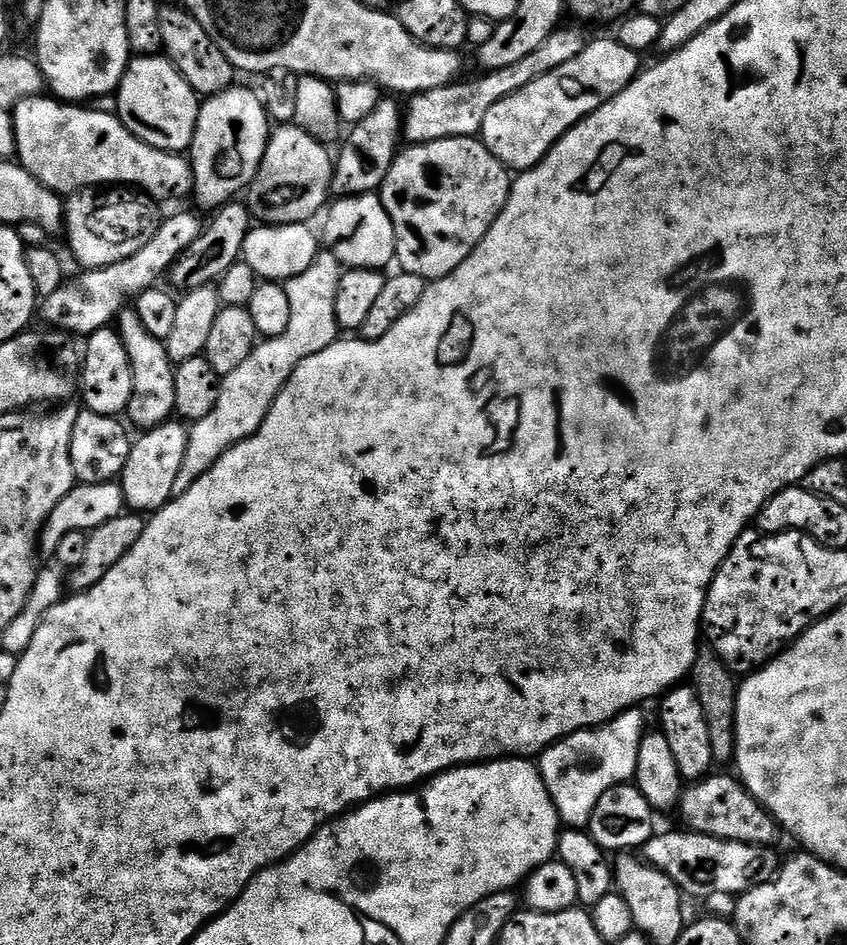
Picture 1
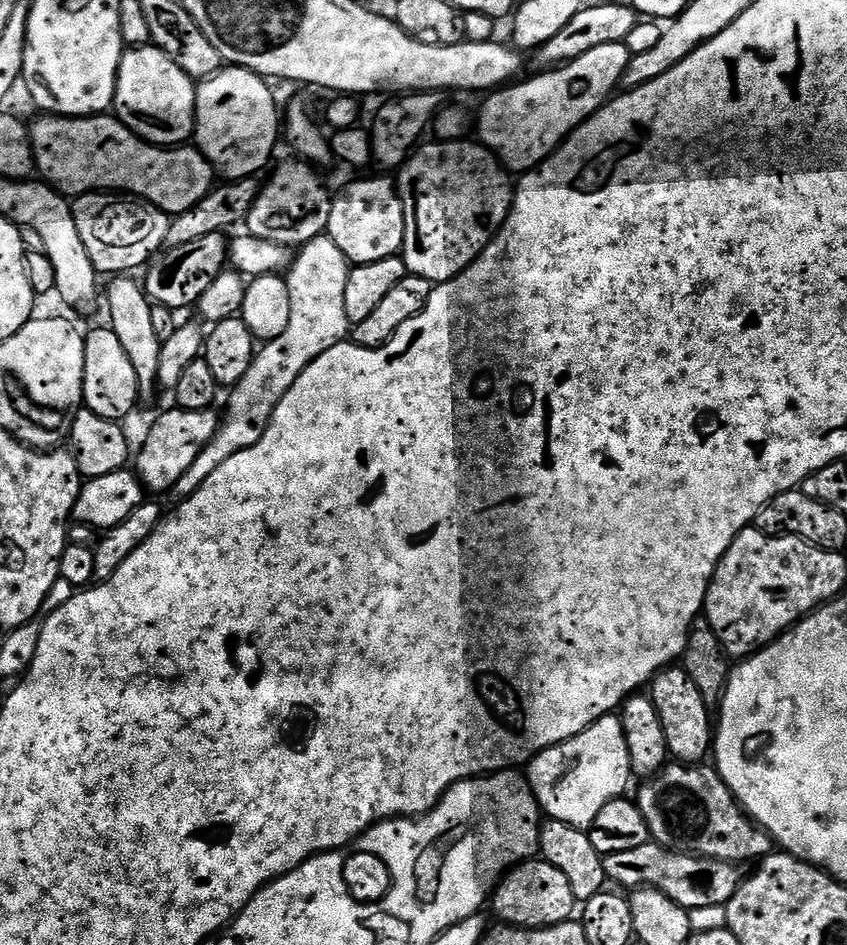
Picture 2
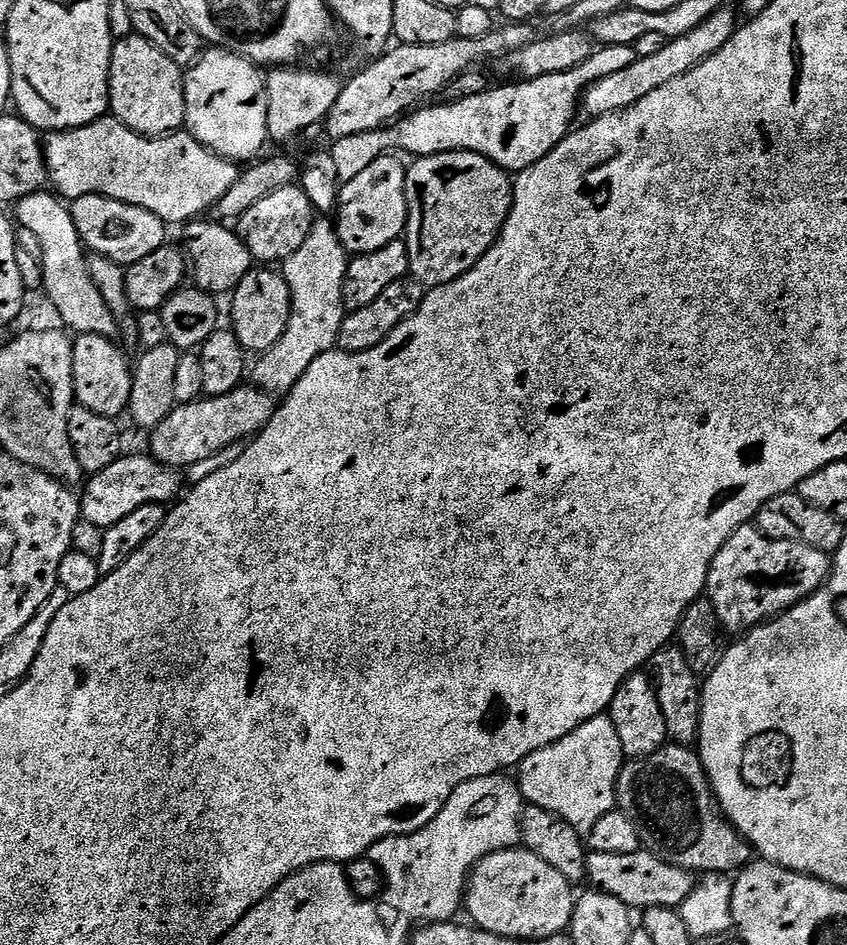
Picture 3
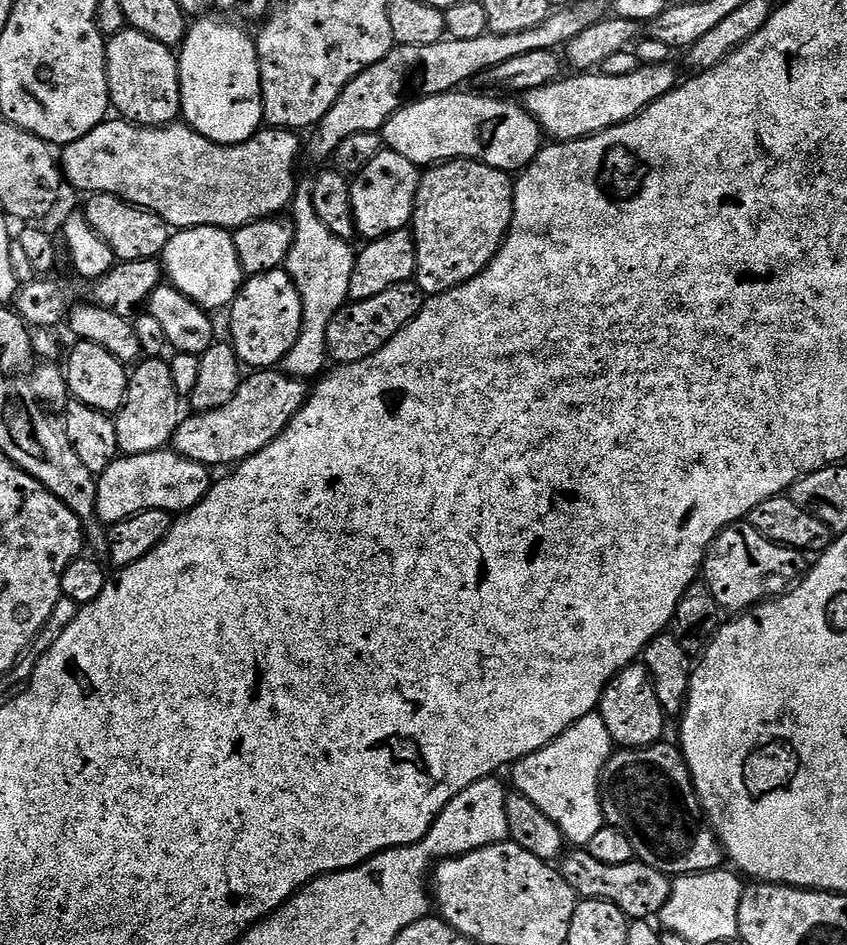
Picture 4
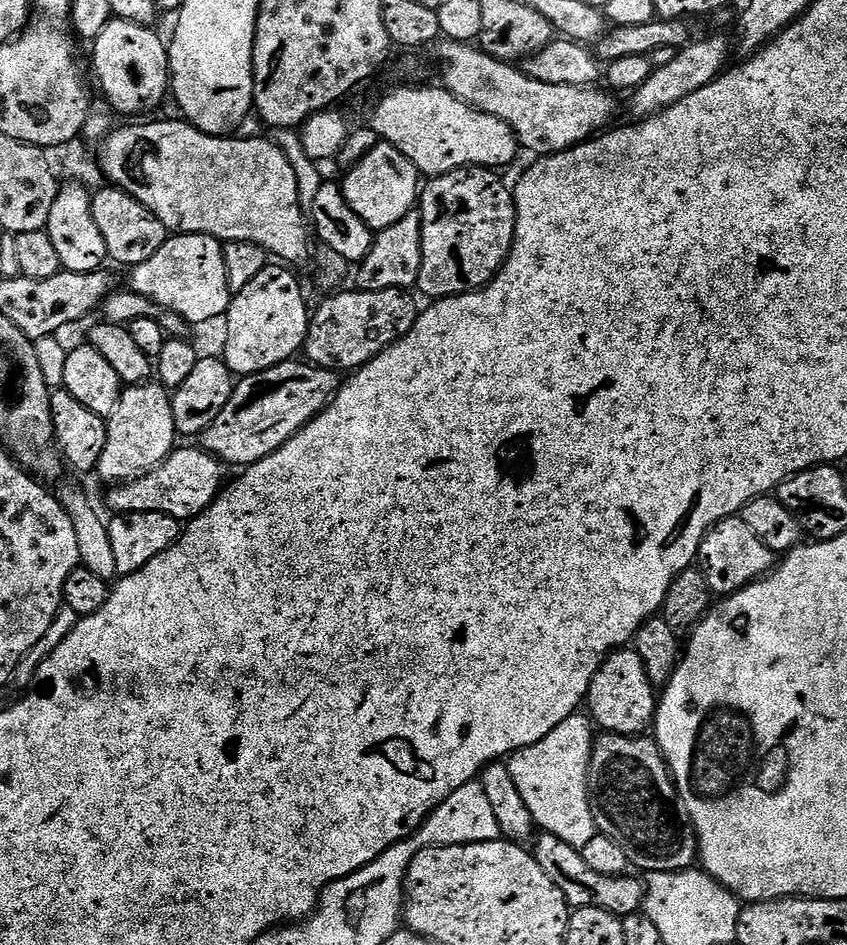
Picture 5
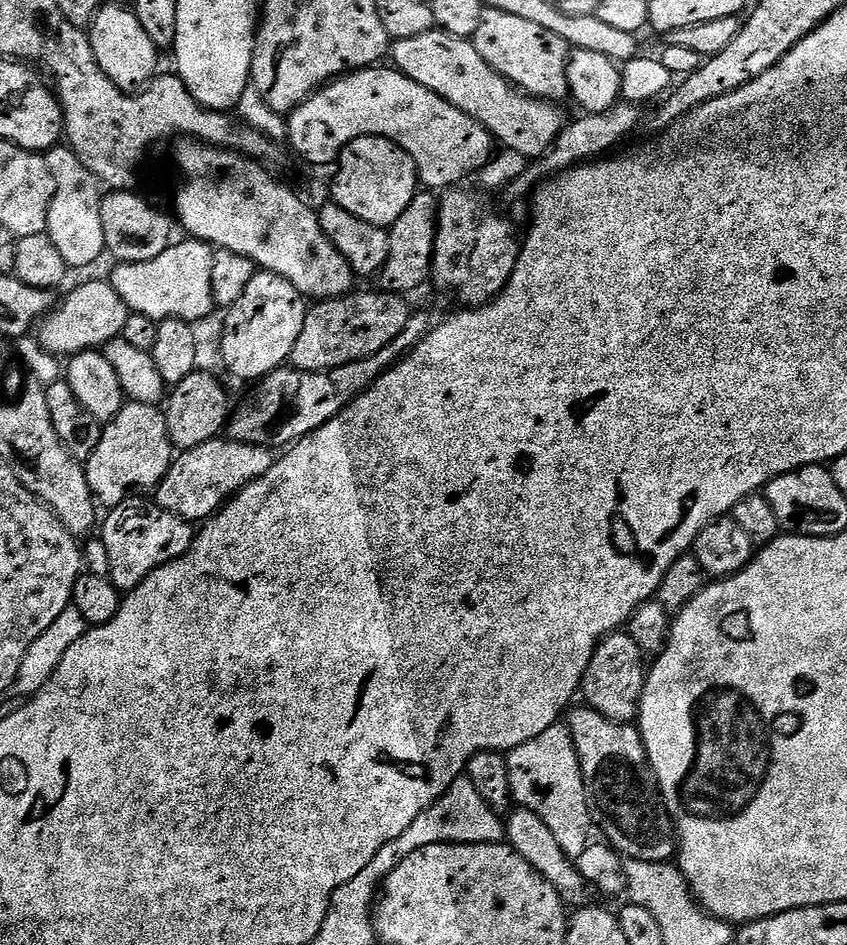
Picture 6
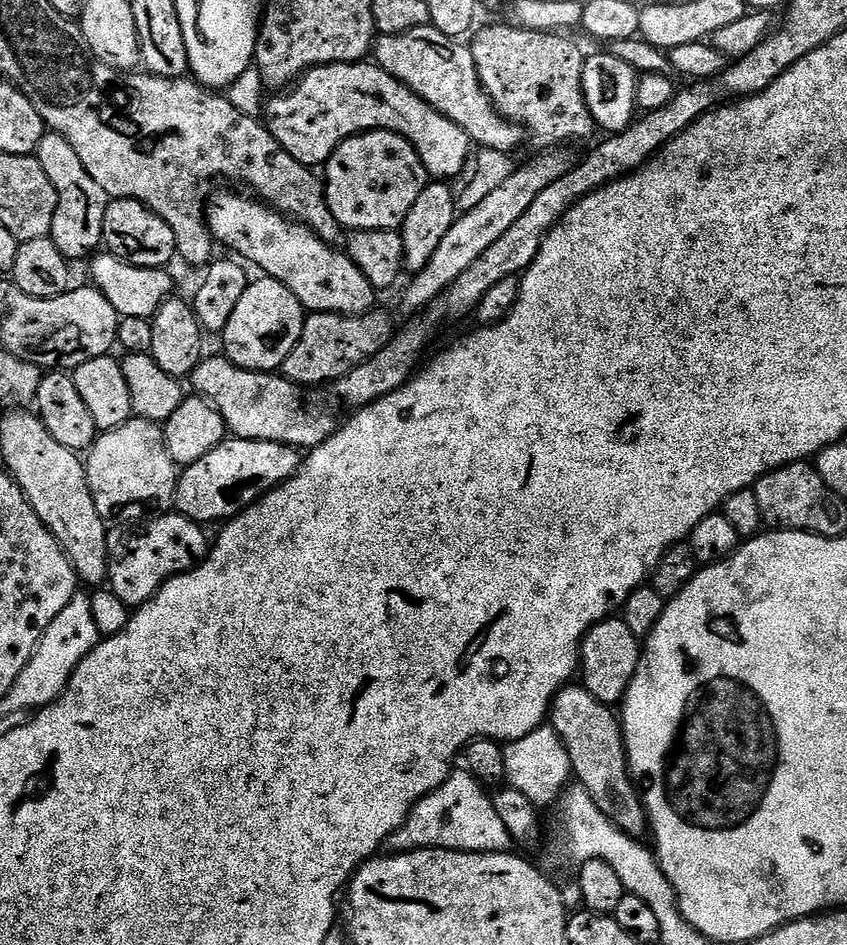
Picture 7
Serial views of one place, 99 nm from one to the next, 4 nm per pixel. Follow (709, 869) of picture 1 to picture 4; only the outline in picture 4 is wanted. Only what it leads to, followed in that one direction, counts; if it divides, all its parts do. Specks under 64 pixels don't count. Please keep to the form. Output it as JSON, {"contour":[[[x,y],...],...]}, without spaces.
{"contour":[[[586,850],[565,851],[559,861],[558,871],[566,878],[566,882],[570,882],[577,897],[610,902],[618,906],[618,910],[626,913],[629,921],[651,921],[659,917],[672,889],[669,877],[654,870],[654,866],[646,866],[641,860],[633,858],[630,862],[622,862],[622,866],[606,866],[606,862],[598,862],[598,858],[590,858]]]}

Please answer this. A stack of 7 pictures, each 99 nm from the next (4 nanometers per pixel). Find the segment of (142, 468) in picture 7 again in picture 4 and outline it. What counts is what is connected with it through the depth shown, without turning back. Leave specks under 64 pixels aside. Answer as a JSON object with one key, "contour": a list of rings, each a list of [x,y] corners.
{"contour":[[[144,358],[131,369],[124,405],[115,413],[116,433],[121,453],[126,456],[167,449],[182,419],[182,397],[174,390],[170,363],[164,358]]]}

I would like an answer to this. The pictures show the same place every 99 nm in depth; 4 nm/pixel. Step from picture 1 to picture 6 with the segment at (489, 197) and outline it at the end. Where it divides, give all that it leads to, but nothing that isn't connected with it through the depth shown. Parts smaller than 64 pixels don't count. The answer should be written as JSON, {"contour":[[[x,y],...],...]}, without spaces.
{"contour":[[[448,190],[443,193],[442,199],[438,204],[438,219],[436,221],[436,245],[434,246],[434,254],[432,255],[432,275],[430,277],[431,283],[434,285],[437,284],[438,287],[441,288],[444,292],[453,292],[454,295],[457,296],[458,299],[461,300],[461,305],[470,307],[470,308],[478,308],[482,304],[488,304],[493,300],[496,296],[500,295],[500,291],[503,290],[506,285],[510,282],[510,278],[514,274],[514,266],[518,262],[518,258],[520,257],[520,246],[521,241],[516,240],[516,232],[512,229],[512,224],[507,220],[504,216],[495,216],[494,213],[488,209],[488,204],[483,200],[482,197],[479,196],[481,193],[479,191],[476,192],[460,192],[464,190]]]}

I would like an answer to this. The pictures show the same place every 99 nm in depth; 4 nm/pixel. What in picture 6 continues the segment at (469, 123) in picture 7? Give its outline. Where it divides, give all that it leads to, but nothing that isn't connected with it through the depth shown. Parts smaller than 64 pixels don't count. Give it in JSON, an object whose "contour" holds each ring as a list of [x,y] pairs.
{"contour":[[[439,30],[418,34],[418,38],[402,38],[390,48],[390,60],[414,82],[434,90],[450,106],[458,106],[462,114],[470,114],[489,134],[493,141],[518,154],[535,158],[546,154],[562,134],[566,117],[559,103],[527,96],[525,92],[508,83],[478,54],[471,40],[463,40]]]}

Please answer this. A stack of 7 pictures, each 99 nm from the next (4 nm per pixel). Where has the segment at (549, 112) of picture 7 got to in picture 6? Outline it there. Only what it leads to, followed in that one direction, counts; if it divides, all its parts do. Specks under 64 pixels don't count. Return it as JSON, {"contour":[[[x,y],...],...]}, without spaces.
{"contour":[[[484,8],[482,19],[478,21],[478,30],[474,30],[471,39],[472,45],[482,54],[484,61],[489,64],[502,78],[506,78],[509,84],[525,92],[527,96],[537,96],[540,100],[551,100],[553,102],[564,102],[569,99],[568,79],[566,70],[568,69],[568,58],[570,49],[566,41],[558,38],[558,34],[538,26],[523,18],[517,18],[514,14],[505,14],[502,10]]]}

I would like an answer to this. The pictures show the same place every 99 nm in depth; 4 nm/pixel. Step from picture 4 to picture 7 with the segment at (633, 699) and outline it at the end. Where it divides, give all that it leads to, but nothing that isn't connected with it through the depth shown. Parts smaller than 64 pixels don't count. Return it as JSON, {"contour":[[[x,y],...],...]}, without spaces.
{"contour":[[[609,618],[598,622],[585,634],[584,641],[580,644],[579,671],[582,676],[584,672],[583,687],[604,704],[619,705],[638,670],[641,651],[641,641],[630,630],[630,626],[626,626],[623,618]]]}

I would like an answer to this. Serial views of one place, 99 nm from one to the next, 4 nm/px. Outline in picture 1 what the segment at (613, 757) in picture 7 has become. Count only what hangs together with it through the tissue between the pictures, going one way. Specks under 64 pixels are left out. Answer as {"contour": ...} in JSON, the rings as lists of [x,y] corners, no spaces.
{"contour":[[[709,774],[703,780],[689,783],[683,789],[678,813],[684,819],[683,827],[689,832],[706,834],[723,840],[757,844],[763,848],[779,845],[786,833],[778,821],[764,809],[764,805],[744,787],[735,775]]]}

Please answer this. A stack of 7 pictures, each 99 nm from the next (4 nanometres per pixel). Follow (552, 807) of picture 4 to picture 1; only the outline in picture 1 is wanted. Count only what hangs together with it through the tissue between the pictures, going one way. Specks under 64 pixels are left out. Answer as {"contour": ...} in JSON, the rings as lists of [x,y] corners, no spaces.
{"contour":[[[639,707],[629,708],[609,724],[585,728],[557,744],[544,749],[538,756],[538,767],[561,821],[573,829],[591,825],[598,798],[619,784],[629,783],[636,775],[638,750],[646,735],[644,716]]]}

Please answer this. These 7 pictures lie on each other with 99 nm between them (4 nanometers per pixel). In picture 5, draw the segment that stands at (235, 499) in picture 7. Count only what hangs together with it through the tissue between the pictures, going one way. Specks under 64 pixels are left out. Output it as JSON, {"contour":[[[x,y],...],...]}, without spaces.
{"contour":[[[199,446],[193,448],[177,447],[164,463],[149,472],[142,473],[131,480],[125,480],[107,489],[108,504],[113,513],[121,512],[161,512],[170,514],[175,520],[187,522],[195,516],[201,516],[208,507],[216,501],[220,493],[222,481],[220,481],[221,461],[205,452]]]}

